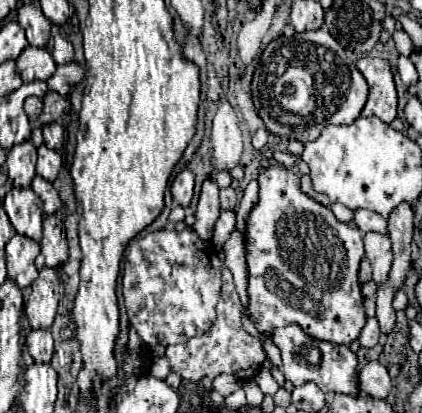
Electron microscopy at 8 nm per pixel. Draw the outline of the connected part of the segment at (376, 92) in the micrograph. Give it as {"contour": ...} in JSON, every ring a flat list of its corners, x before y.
{"contour":[[362,57,356,63,358,71,364,75,370,87,368,101,362,109,362,117,376,115,384,123,392,123,396,119,396,87,392,79,392,71,386,59,370,59]]}

